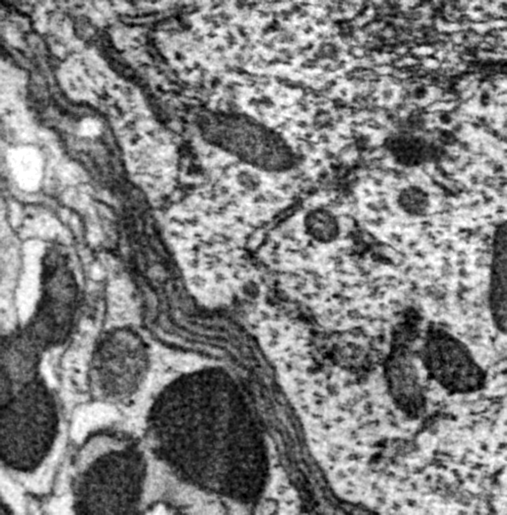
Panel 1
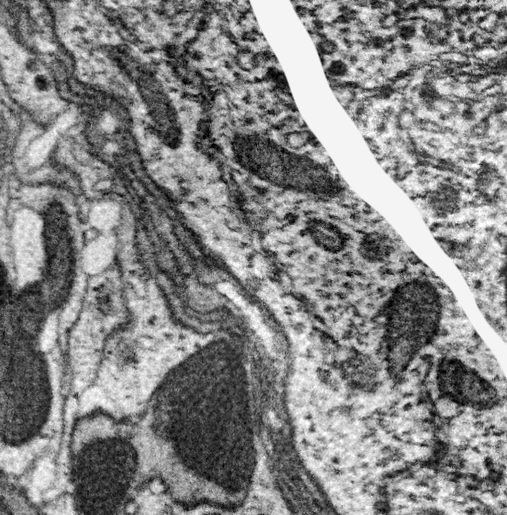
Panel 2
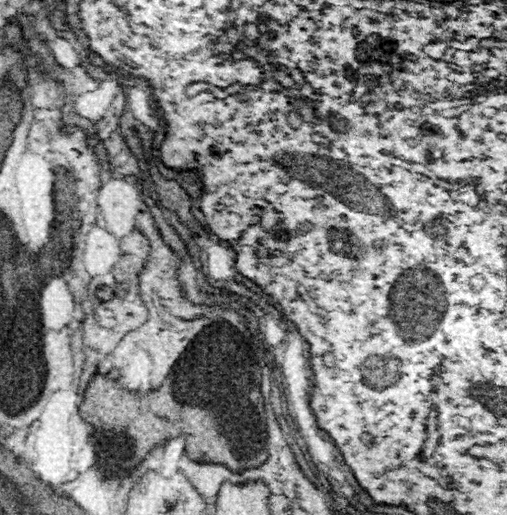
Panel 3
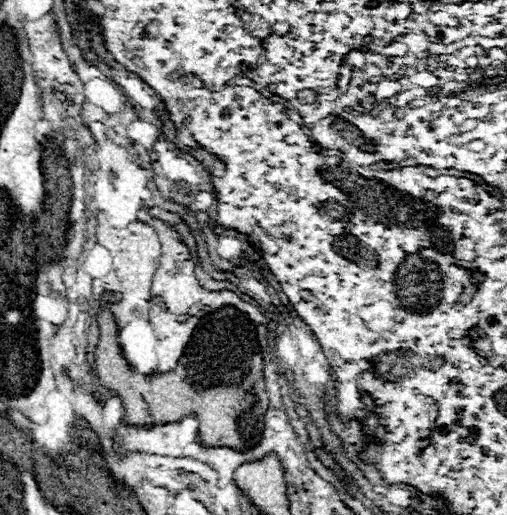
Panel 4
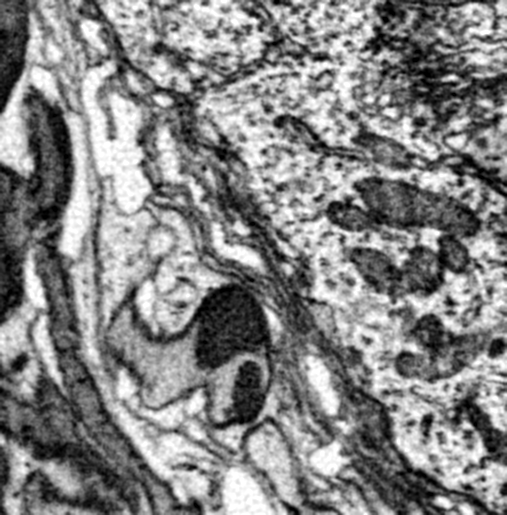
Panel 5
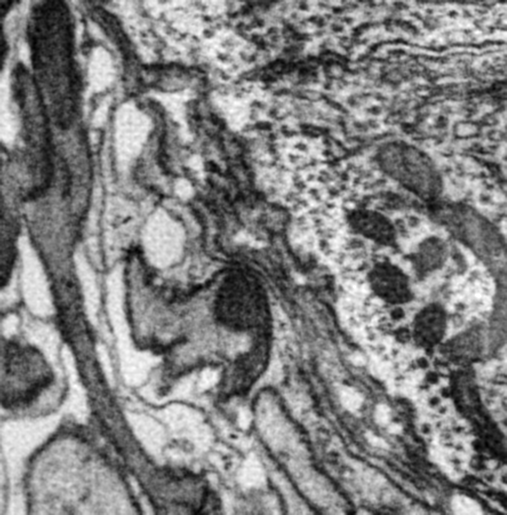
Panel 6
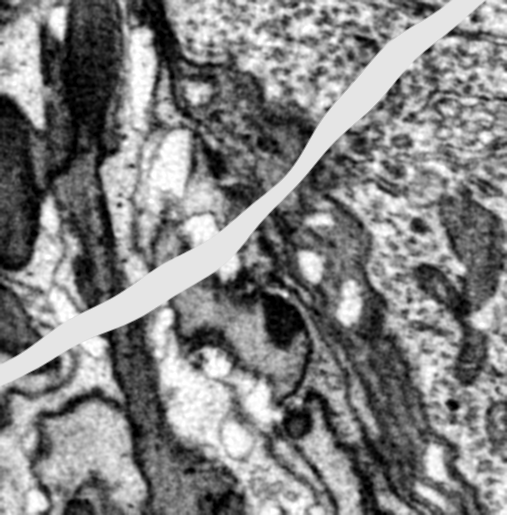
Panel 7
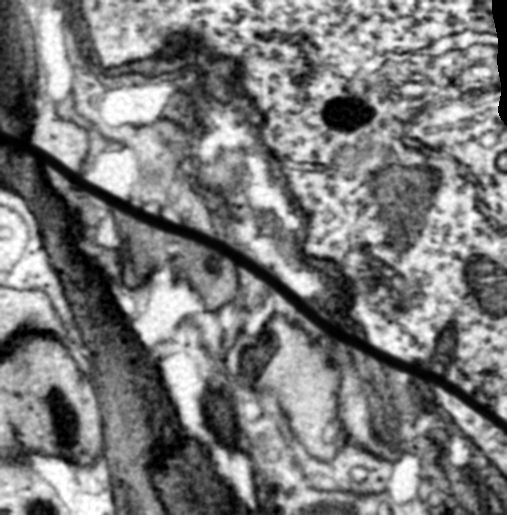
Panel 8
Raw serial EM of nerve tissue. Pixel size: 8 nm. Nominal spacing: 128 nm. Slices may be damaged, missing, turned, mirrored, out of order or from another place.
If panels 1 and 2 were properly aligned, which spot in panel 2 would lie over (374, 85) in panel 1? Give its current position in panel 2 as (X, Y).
(403, 72)

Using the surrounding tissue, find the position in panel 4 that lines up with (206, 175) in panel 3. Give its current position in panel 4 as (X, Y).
(199, 178)

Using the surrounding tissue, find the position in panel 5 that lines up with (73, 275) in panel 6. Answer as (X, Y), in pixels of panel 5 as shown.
(73, 275)

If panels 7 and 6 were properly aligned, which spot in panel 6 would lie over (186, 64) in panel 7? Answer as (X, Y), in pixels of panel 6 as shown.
(149, 50)

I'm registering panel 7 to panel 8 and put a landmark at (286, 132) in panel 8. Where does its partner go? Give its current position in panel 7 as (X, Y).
(376, 156)

